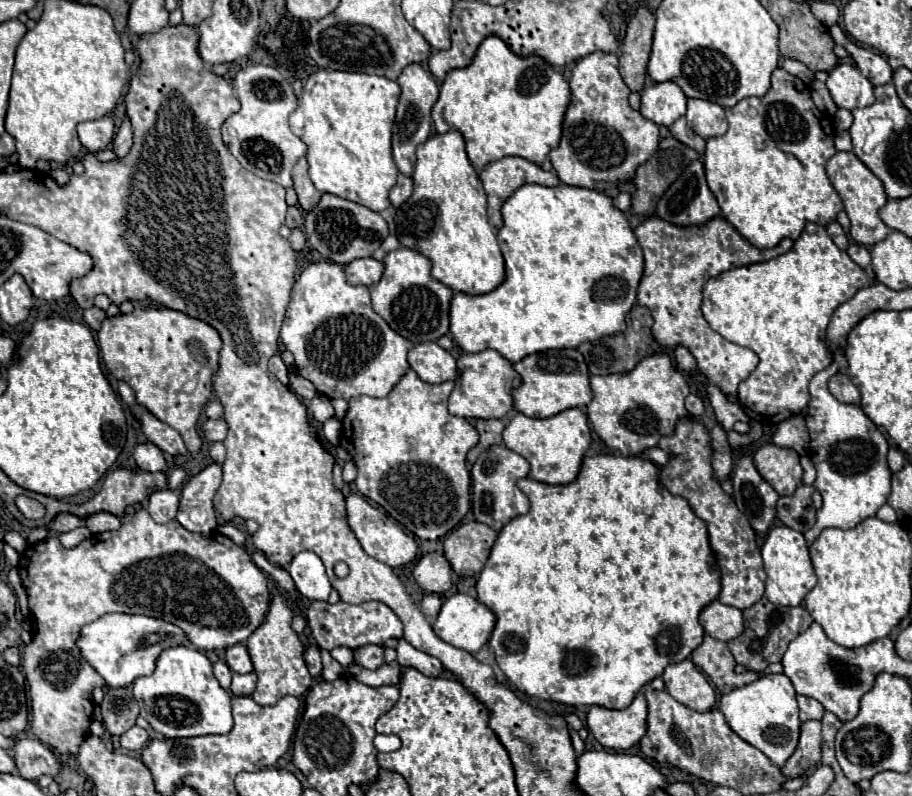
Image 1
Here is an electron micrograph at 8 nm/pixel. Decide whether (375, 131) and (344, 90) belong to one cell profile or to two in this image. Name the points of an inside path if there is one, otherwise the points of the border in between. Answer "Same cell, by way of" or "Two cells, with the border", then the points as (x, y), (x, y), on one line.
Same cell, by way of (353, 104)

